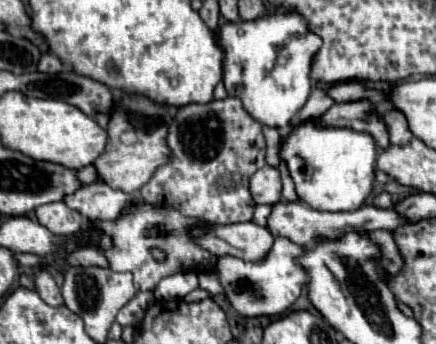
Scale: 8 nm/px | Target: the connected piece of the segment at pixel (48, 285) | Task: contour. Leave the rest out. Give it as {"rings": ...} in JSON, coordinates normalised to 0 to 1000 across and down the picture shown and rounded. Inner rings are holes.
{"rings":[[[92,782],[78,805],[78,823],[83,823],[83,846],[87,858],[119,892],[142,892],[147,887],[147,869],[142,869],[142,852],[128,828],[128,817],[119,811],[115,788],[110,782]]]}

